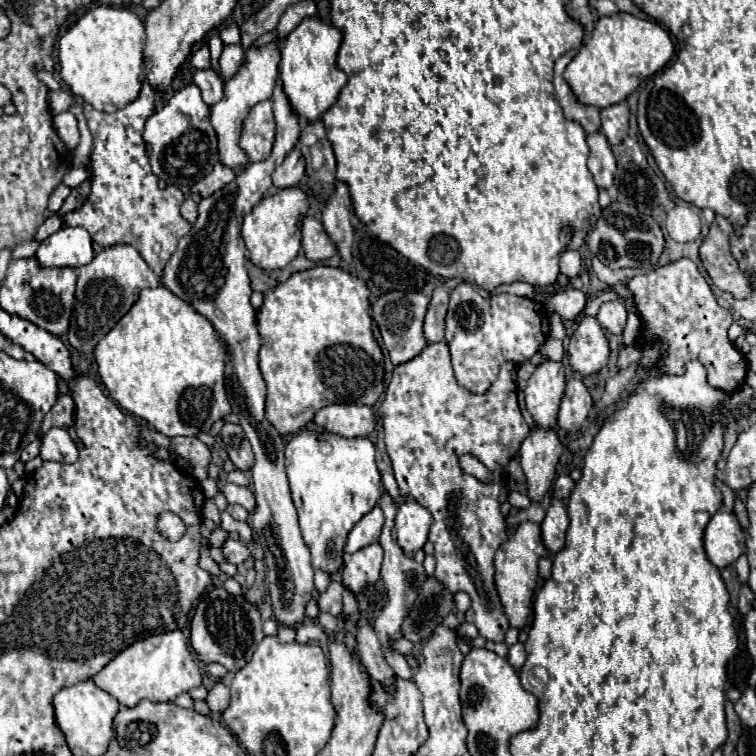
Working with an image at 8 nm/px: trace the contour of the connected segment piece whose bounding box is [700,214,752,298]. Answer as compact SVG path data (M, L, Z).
M716 214L714 222L710 224L710 232L700 246L700 260L720 290L730 292L734 298L746 298L752 288L746 274L740 272L734 256L730 254L728 236L732 230L734 226L724 216Z

